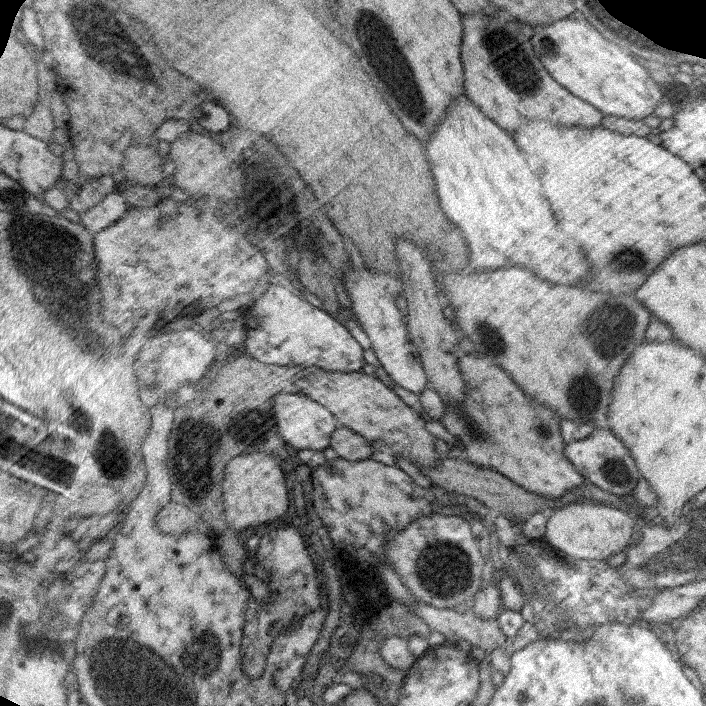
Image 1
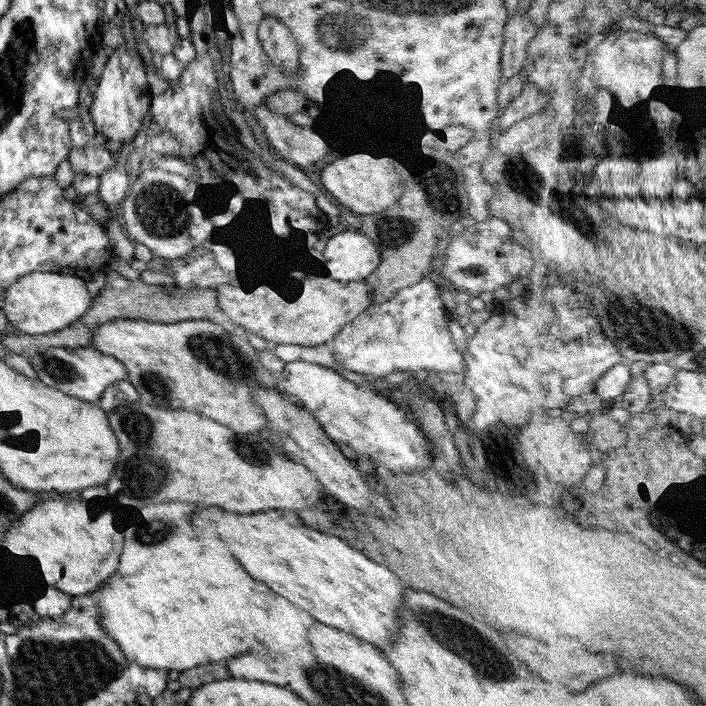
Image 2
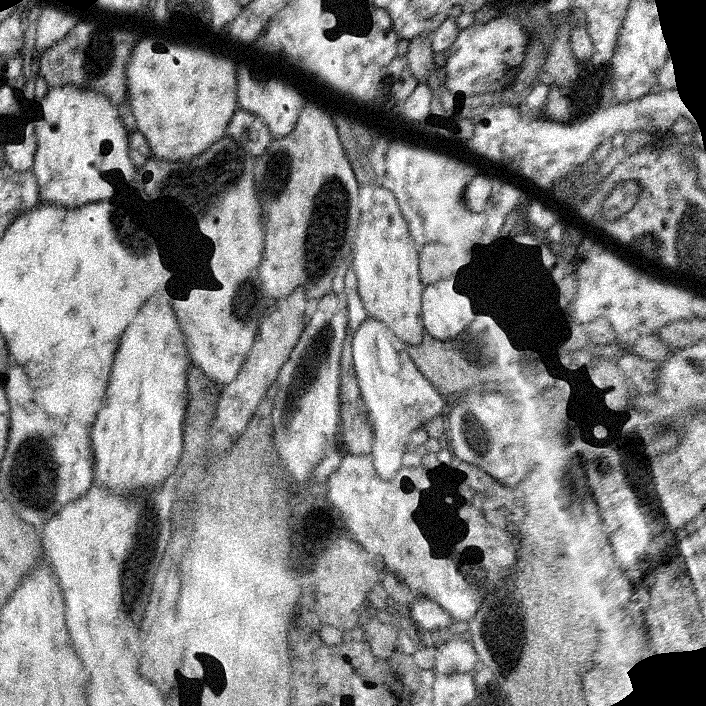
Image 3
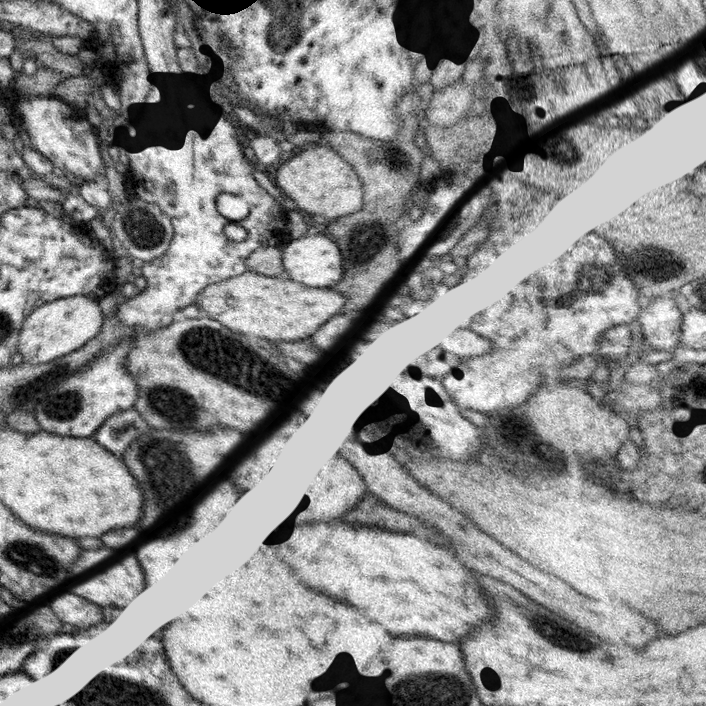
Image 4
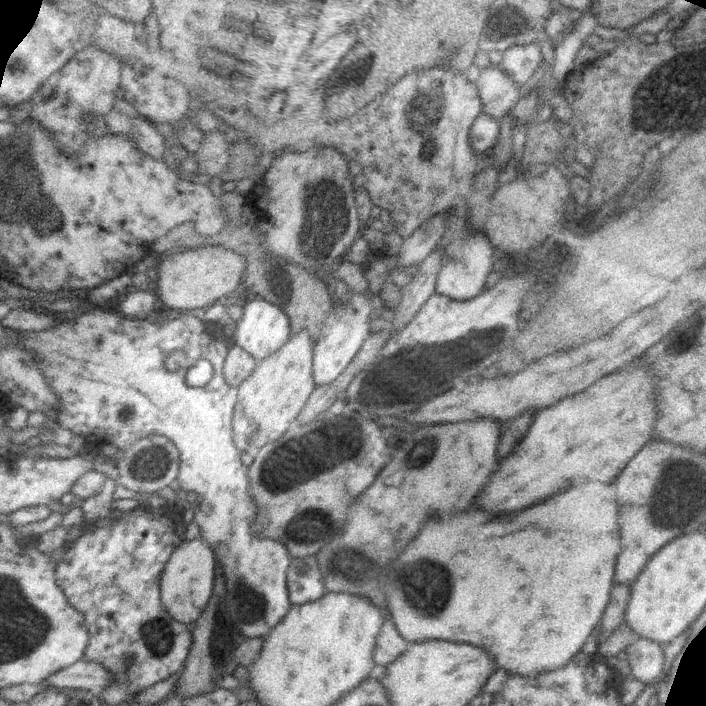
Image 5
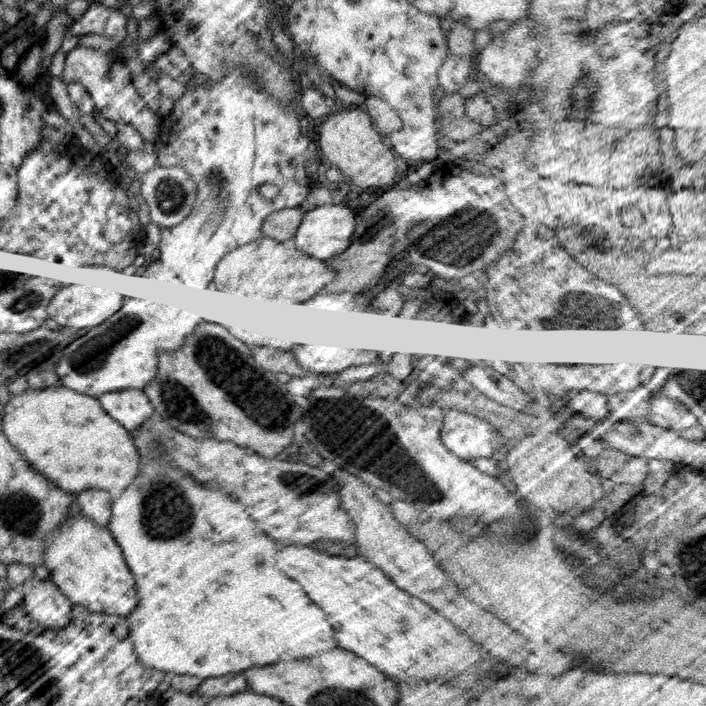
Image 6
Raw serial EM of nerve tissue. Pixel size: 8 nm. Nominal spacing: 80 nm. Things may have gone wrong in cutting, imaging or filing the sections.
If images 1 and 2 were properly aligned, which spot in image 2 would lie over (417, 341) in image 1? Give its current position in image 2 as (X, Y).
(305, 416)

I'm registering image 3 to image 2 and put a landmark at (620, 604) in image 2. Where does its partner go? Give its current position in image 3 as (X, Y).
(230, 693)

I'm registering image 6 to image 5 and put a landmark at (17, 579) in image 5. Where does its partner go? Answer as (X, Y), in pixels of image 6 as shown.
(17, 117)

